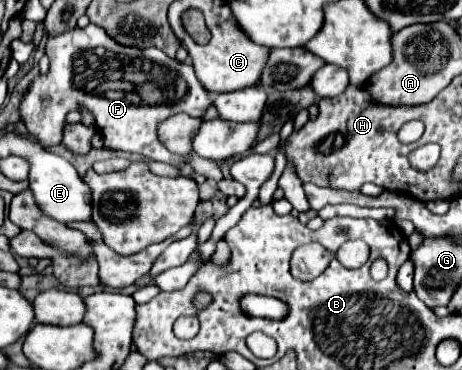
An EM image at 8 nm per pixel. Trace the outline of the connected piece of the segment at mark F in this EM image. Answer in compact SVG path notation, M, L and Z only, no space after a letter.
M89 24L87 28L73 28L63 32L61 36L49 38L47 48L49 56L49 70L45 74L37 74L27 90L23 92L19 112L21 122L25 124L27 132L44 148L58 145L62 142L65 116L71 110L89 110L95 116L95 126L99 128L99 134L107 140L105 146L113 150L123 152L137 152L141 156L161 160L165 164L189 164L187 154L171 154L163 142L157 138L157 126L159 122L167 120L171 114L185 112L189 116L203 116L209 106L213 106L211 94L201 86L201 82L195 76L195 70L191 64L179 62L175 58L167 58L163 50L159 48L135 48L135 46L123 46L115 42L101 26Z

